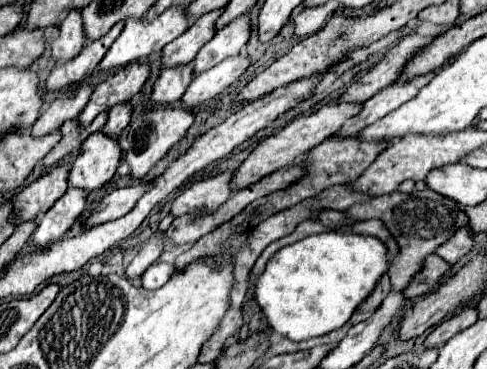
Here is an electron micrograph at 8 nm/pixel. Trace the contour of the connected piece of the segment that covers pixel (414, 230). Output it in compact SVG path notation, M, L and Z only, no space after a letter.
M431 189L413 191L413 193L401 193L393 191L389 195L371 197L365 203L355 203L347 209L347 217L355 219L381 219L389 233L395 237L399 245L397 257L389 259L389 277L391 277L391 289L403 291L411 277L423 267L423 257L431 255L441 243L445 243L457 229L467 225L467 217L461 211L461 205L457 205L453 199L447 199L439 193L433 193Z

